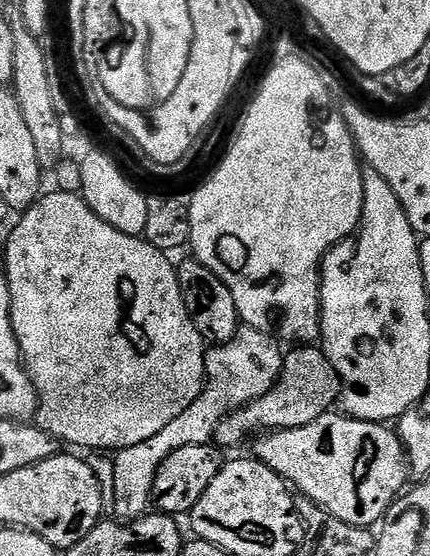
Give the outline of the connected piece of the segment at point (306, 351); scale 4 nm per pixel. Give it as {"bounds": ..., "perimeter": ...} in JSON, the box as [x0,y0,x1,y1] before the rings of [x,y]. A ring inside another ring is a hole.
{"bounds":[215,344,341,448],"perimeter":[[[312,344],[289,349],[284,355],[284,370],[274,388],[270,388],[266,396],[224,418],[216,429],[215,441],[221,447],[227,448],[246,441],[248,437],[251,439],[257,432],[302,428],[329,413],[337,405],[341,389],[340,380],[326,360],[323,350]]]}

